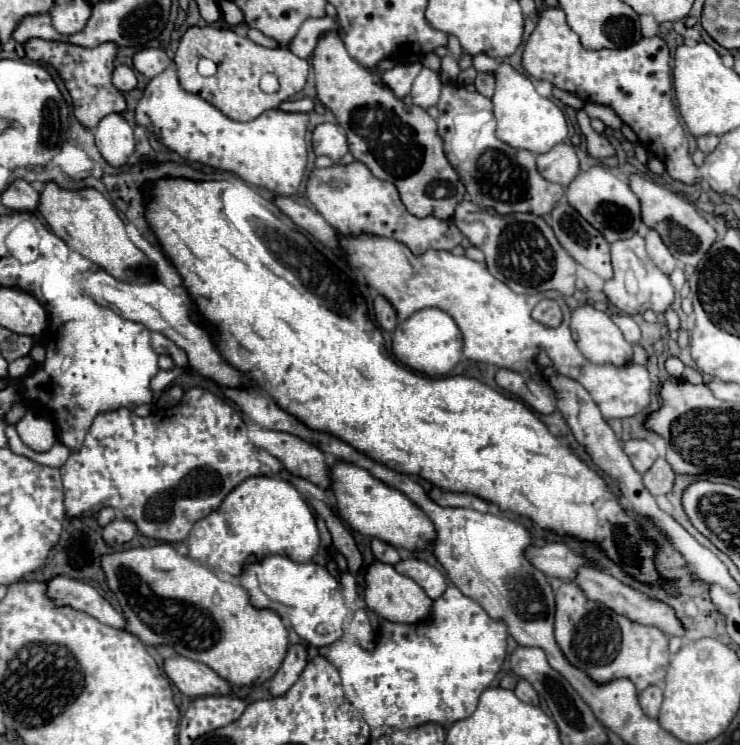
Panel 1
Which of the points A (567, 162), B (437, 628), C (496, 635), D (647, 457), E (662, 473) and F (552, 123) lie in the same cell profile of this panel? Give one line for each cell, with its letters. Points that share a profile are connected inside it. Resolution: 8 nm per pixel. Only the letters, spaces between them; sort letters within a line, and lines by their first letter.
A
B C
D
E
F

